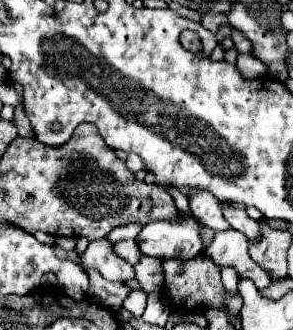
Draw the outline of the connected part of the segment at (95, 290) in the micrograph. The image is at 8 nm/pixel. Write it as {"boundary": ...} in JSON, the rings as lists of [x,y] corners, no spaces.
{"boundary":[[[89,269],[87,275],[89,277],[88,295],[101,307],[109,307],[111,311],[117,313],[125,297],[131,293],[131,287],[125,283],[111,283],[103,279],[96,269]]]}

